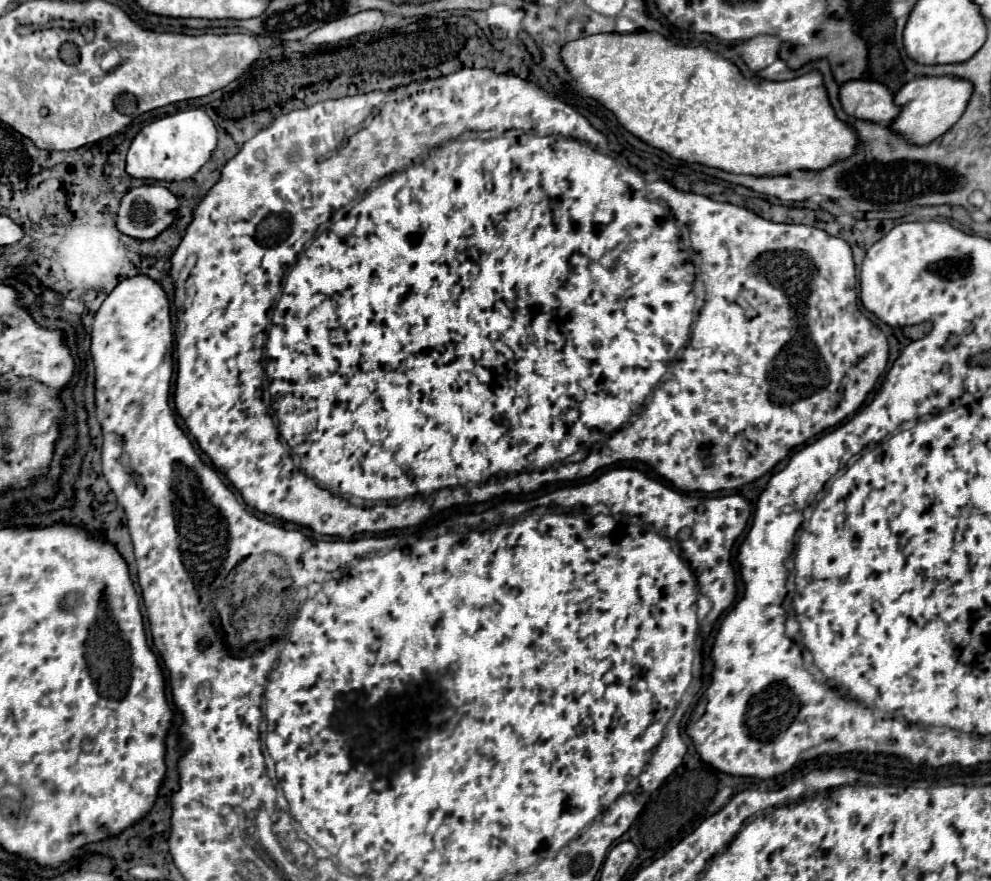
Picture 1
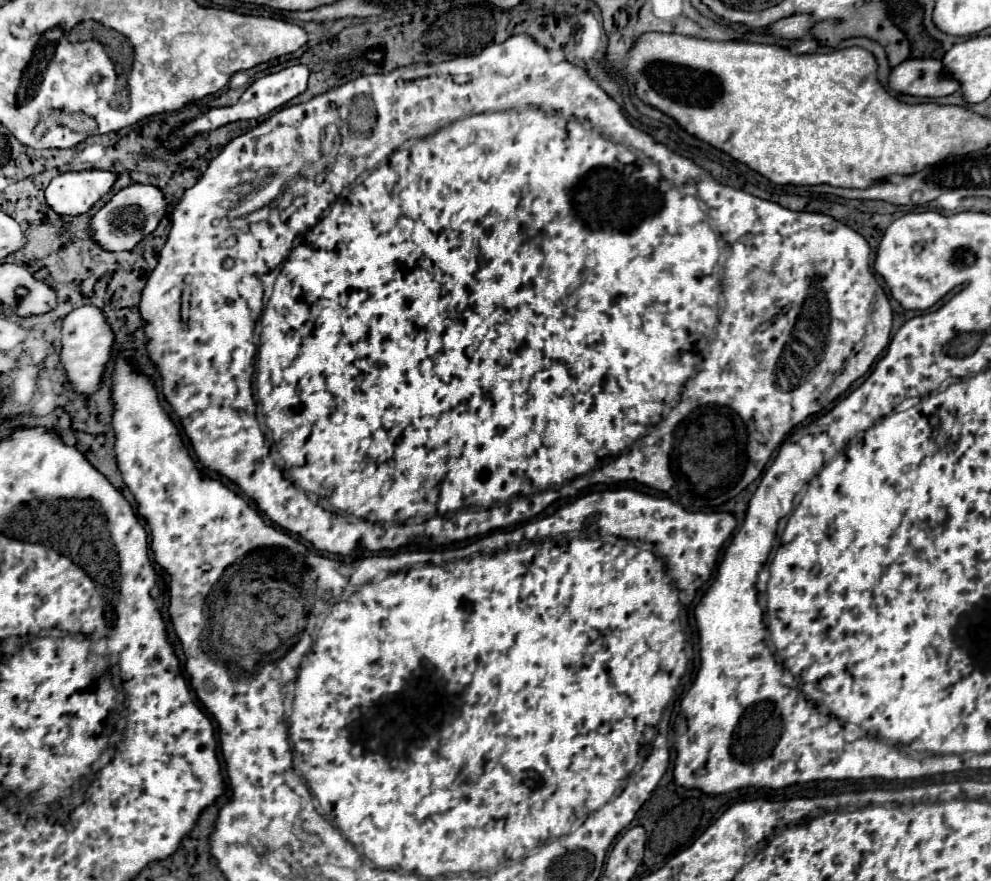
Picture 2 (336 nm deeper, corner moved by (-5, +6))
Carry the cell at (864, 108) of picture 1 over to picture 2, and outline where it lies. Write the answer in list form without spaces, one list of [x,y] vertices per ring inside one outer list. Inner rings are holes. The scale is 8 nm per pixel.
[[[913,58],[895,66],[889,74],[889,88],[897,94],[917,98],[939,98],[953,94],[959,84],[941,68],[939,60]]]

